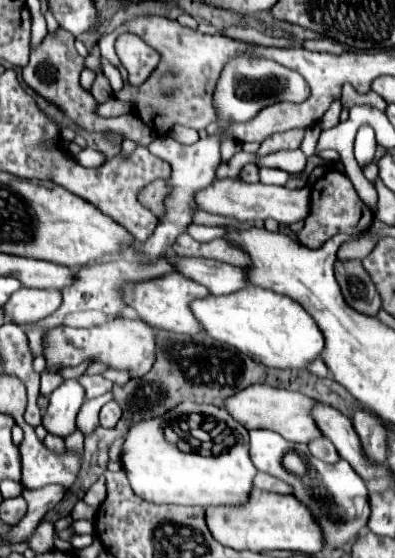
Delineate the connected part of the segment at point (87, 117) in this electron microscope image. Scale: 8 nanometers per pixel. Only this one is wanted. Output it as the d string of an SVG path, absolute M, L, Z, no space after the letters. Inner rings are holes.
M61 27L57 29L55 35L47 33L45 39L37 47L31 47L31 59L29 59L27 67L23 69L23 81L29 87L33 87L33 91L43 95L45 99L57 103L65 111L65 115L79 127L83 127L87 131L117 131L125 139L131 139L131 141L147 147L153 139L157 139L157 133L151 133L151 129L147 129L143 125L143 121L139 121L137 117L131 117L131 113L121 115L121 117L107 117L107 119L97 115L99 103L93 99L93 95L89 91L85 91L79 85L79 73L85 67L85 59L75 51L73 43L75 43L75 37Z

